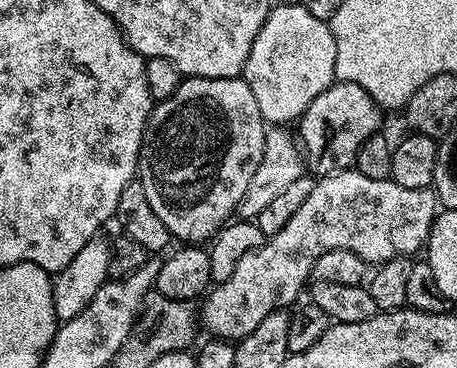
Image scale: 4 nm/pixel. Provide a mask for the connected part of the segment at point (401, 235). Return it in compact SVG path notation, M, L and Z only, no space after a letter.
M356 170L333 171L330 175L323 175L315 183L312 194L308 194L304 206L292 214L284 230L269 237L260 250L244 254L228 282L214 284L209 289L208 295L201 301L202 308L200 304L201 327L203 324L210 331L209 335L219 340L243 340L260 326L260 322L264 322L264 318L268 318L268 314L289 309L295 303L293 300L301 294L302 287L303 292L307 287L306 279L311 279L314 263L320 254L328 254L328 250L352 250L352 254L370 266L383 264L396 256L413 257L427 247L430 228L439 211L438 197L430 188L405 188L391 179L364 178L364 174Z

